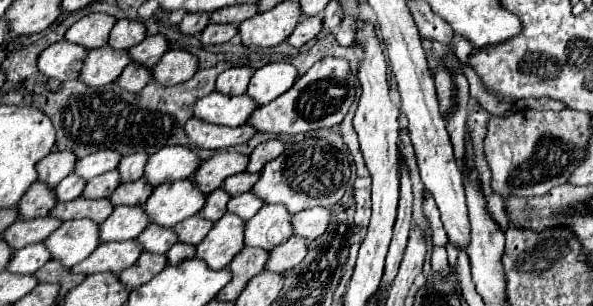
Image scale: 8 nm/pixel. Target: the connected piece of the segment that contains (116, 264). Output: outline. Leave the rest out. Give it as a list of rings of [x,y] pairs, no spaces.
[[[119,241],[119,243],[101,243],[85,261],[71,267],[71,273],[121,273],[123,269],[131,267],[137,257],[141,255],[139,243],[133,241]]]

